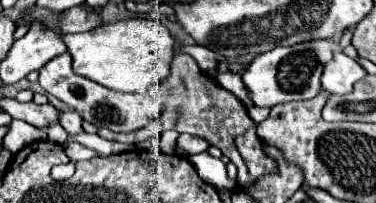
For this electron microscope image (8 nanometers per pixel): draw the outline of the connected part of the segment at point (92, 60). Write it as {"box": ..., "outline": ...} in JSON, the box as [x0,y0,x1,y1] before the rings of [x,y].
{"box":[64,18,174,94],"outline":[[[132,18],[102,24],[88,32],[64,34],[64,44],[72,54],[74,72],[86,76],[116,92],[146,94],[150,86],[170,76],[170,64],[174,58],[174,40],[170,32],[154,20]]]}

